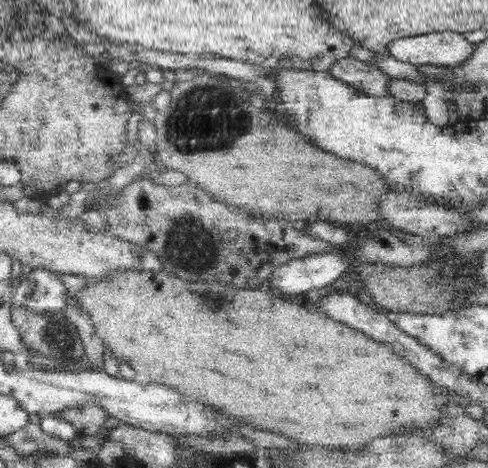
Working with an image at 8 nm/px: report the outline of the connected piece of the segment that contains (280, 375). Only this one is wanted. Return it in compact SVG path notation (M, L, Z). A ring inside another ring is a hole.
M165 271L116 272L106 280L89 278L89 281L90 284L69 301L76 302L78 300L80 307L90 313L94 320L96 333L102 337L105 345L111 348L116 359L127 360L137 373L142 372L142 374L148 375L150 383L165 384L177 388L184 394L186 401L200 401L208 407L228 412L228 414L232 414L232 417L243 418L247 424L261 430L284 434L293 443L299 442L306 446L360 448L371 440L383 436L390 435L394 438L404 434L413 434L416 429L422 429L422 431L429 429L436 423L441 423L445 419L448 408L454 406L453 403L450 403L450 398L446 396L446 392L452 394L452 390L434 384L429 376L420 372L413 364L410 364L409 360L400 356L388 343L372 339L354 328L348 328L346 324L332 320L324 312L310 310L302 305L298 306L290 297L276 291L272 292L271 288L254 286L252 289L240 289L238 286L220 281L190 281ZM306 338L308 338L308 350L302 348Z

